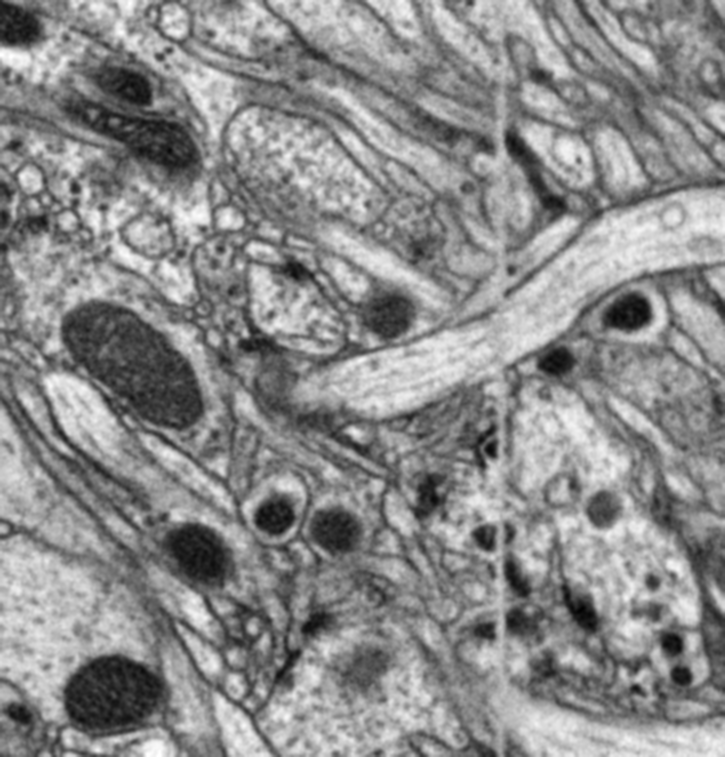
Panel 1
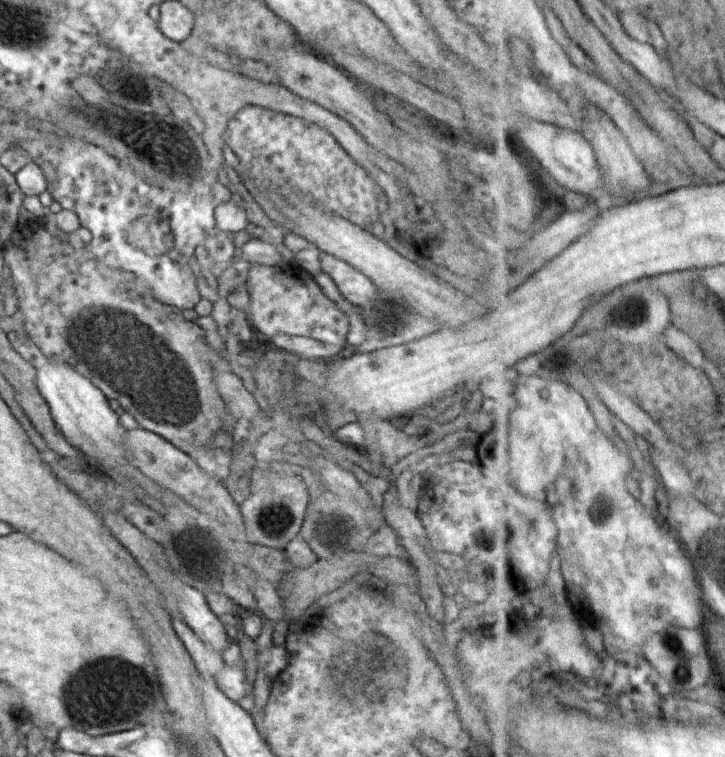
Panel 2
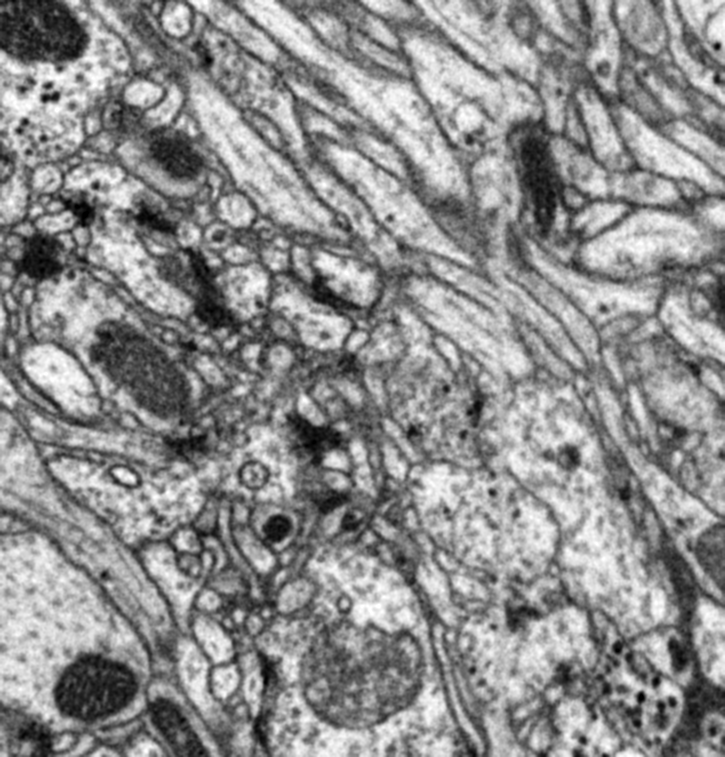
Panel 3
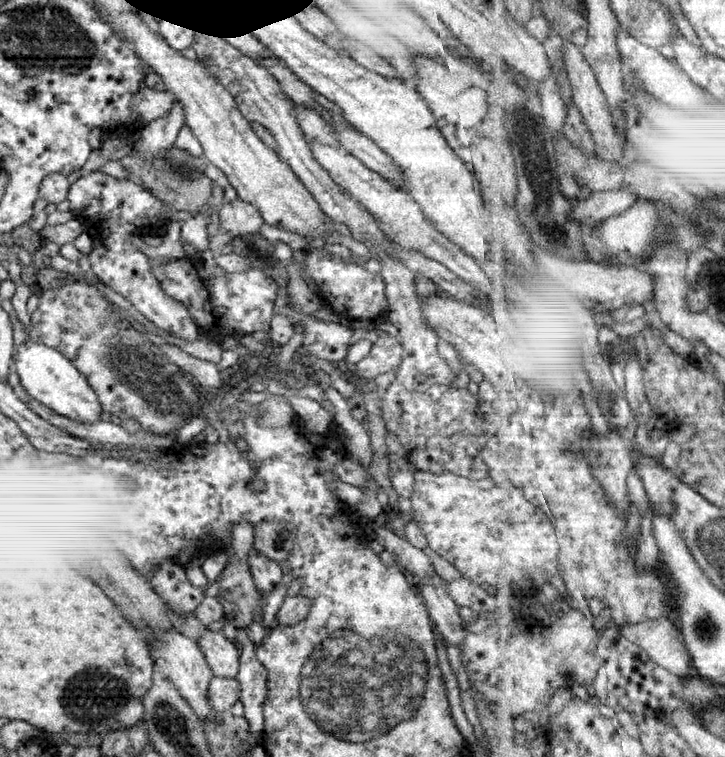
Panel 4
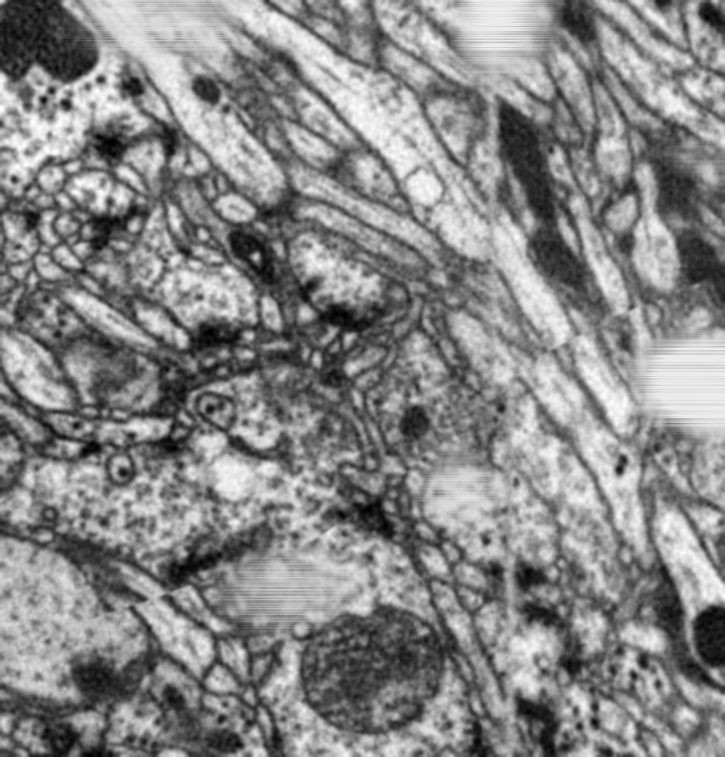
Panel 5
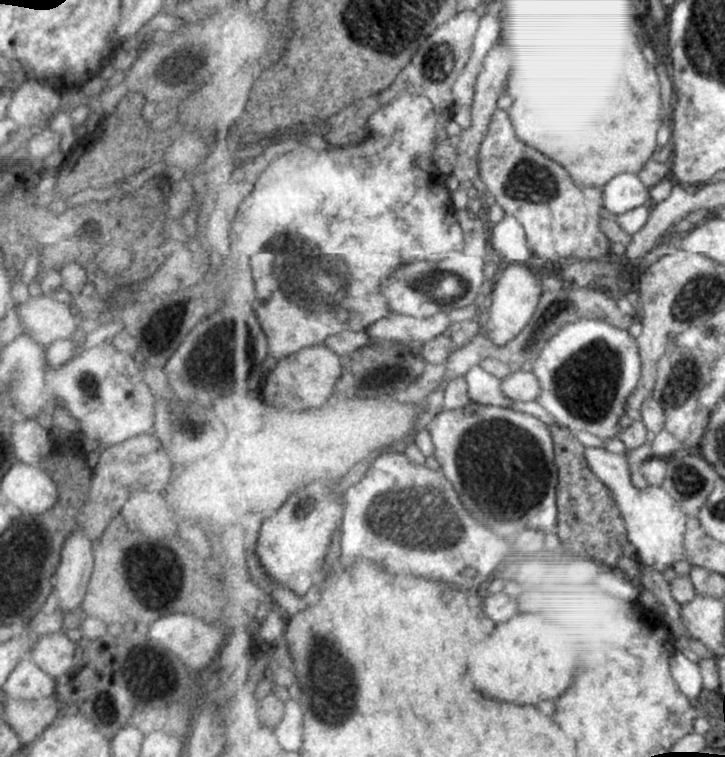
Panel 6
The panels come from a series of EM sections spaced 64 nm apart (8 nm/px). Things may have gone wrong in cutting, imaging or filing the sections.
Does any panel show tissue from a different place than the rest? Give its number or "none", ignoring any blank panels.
6

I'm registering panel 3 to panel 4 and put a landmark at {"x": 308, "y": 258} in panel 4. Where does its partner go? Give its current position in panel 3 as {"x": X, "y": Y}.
{"x": 306, "y": 248}

